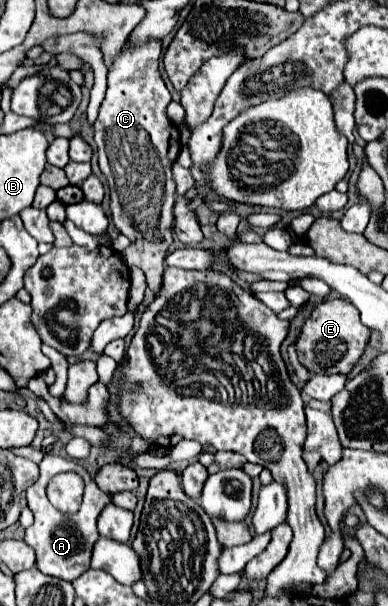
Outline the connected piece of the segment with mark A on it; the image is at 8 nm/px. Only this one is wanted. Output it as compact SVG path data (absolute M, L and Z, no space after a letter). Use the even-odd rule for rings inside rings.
M46 454L44 460L40 462L40 478L28 488L26 496L28 496L28 508L34 512L34 524L26 528L24 542L36 550L36 564L40 572L56 576L56 578L64 578L68 582L76 580L82 572L90 568L92 546L98 540L96 518L102 512L102 508L110 502L110 496L96 486L96 482L90 478L84 466L70 462L66 458L52 456L52 454ZM60 472L76 472L84 480L84 502L74 516L58 512L54 506L50 506L50 500L46 498L46 486L50 478Z

